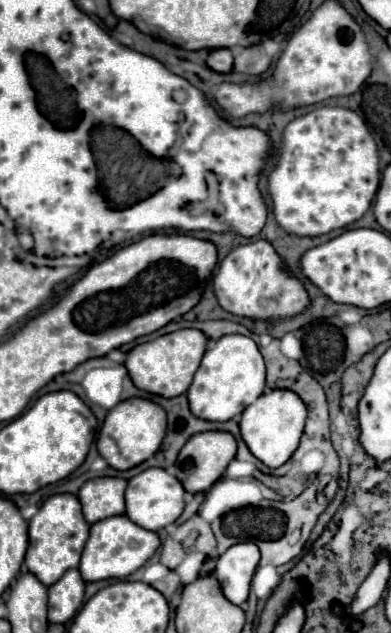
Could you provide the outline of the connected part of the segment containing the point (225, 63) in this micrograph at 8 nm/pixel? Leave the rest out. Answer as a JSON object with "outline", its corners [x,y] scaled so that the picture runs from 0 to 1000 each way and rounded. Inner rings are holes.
{"outline":[[[558,76],[542,79],[527,92],[527,101],[547,111],[547,114],[588,114],[593,111],[593,82],[583,76]]]}

